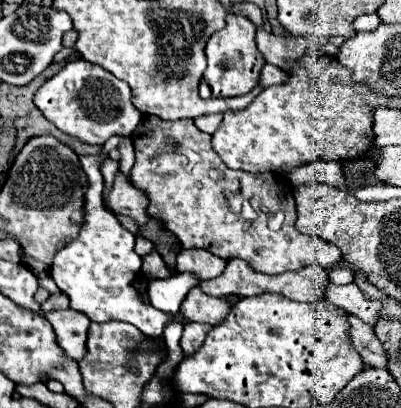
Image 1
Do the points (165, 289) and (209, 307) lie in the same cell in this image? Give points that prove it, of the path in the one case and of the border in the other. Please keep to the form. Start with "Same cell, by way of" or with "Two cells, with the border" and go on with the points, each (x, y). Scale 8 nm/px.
Two cells, with the border (180, 318), (180, 306), (182, 305), (182, 302), (184, 302), (186, 296), (188, 295), (188, 292), (190, 292), (192, 288), (199, 286)

